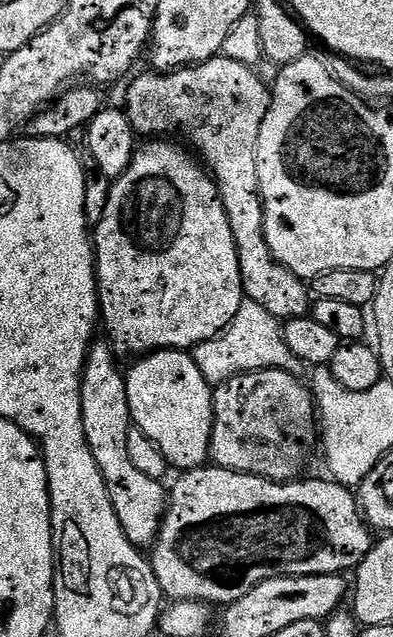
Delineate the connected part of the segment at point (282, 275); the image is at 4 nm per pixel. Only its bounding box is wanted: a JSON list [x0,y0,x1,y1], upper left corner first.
[124,53,312,321]

